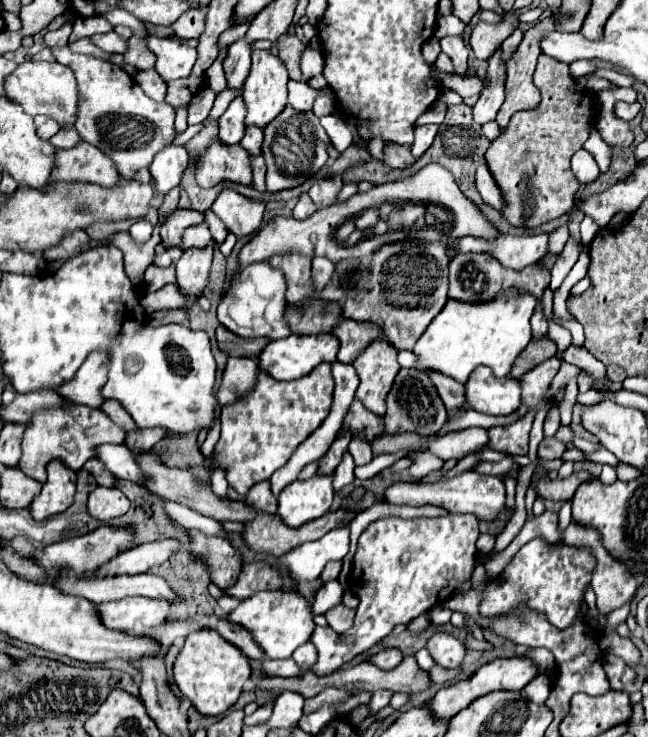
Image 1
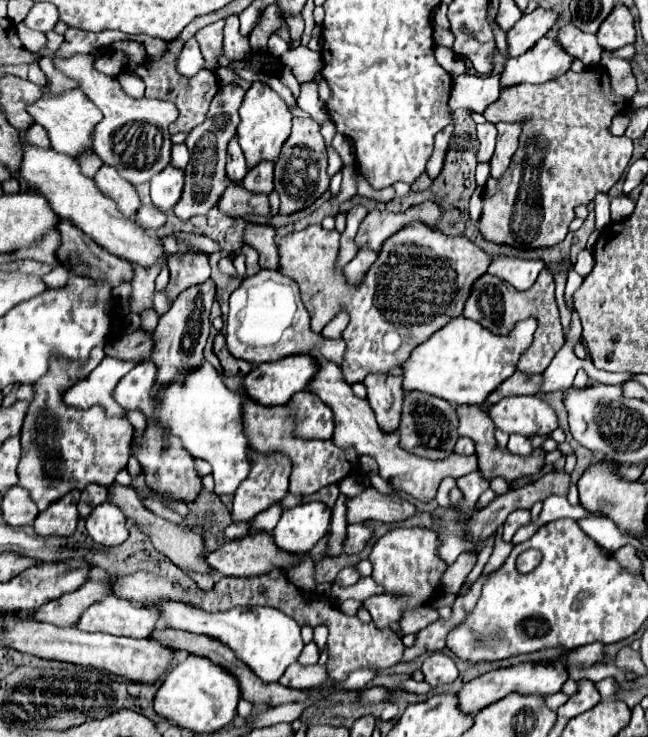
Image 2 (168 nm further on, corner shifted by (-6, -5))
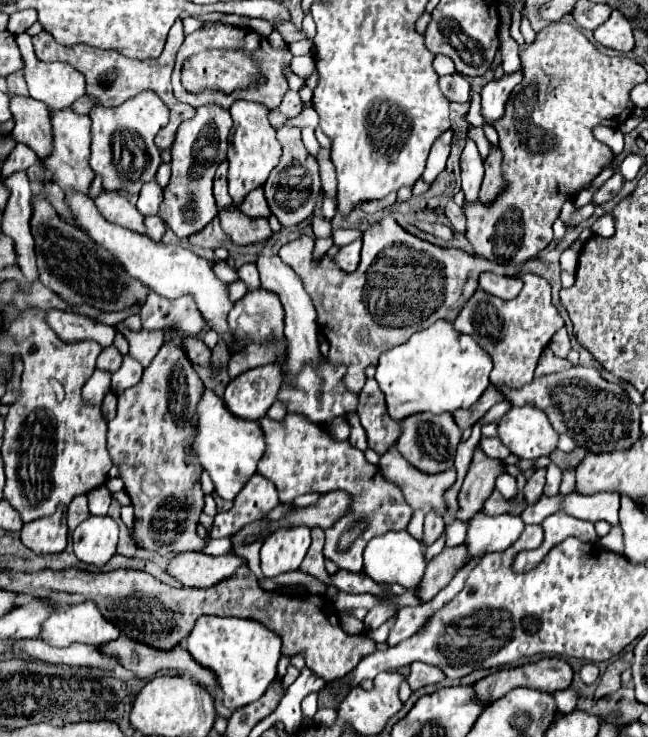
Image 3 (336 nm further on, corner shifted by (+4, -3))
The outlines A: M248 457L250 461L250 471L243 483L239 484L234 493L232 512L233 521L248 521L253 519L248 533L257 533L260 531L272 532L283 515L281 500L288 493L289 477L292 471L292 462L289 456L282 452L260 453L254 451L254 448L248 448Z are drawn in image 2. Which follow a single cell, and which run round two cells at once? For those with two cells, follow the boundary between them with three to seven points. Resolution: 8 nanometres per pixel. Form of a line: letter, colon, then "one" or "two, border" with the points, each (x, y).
A: two, border (280, 501), (275, 502), (256, 514), (253, 519)

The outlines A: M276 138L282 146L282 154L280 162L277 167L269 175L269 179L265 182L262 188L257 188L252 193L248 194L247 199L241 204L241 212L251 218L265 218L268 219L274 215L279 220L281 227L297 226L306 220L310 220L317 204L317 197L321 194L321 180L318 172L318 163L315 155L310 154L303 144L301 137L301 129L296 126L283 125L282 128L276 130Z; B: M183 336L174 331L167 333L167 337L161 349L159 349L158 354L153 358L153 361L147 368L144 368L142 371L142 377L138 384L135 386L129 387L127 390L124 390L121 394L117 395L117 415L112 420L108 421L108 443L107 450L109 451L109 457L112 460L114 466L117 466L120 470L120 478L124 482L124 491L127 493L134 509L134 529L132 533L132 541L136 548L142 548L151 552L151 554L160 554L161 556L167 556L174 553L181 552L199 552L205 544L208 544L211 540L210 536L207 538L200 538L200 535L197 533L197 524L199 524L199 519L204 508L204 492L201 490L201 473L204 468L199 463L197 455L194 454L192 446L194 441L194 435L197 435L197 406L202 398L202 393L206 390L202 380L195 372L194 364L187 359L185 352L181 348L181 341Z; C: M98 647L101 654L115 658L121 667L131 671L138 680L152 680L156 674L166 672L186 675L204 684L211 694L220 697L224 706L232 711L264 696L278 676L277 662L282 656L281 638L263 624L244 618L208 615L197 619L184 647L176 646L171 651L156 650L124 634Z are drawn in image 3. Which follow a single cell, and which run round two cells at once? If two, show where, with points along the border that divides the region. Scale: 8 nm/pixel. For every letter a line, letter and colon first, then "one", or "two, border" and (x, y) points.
A: two, border (263, 187), (263, 195), (272, 214)
B: one
C: two, border (183, 648), (216, 678), (217, 686), (221, 691), (221, 697)

